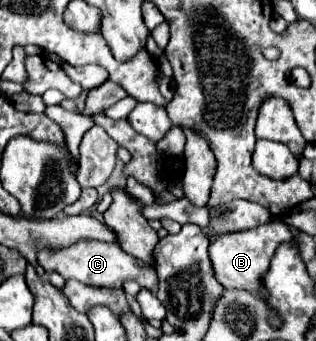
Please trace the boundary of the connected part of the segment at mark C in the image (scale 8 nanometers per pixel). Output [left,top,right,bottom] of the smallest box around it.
[38,241,158,291]

